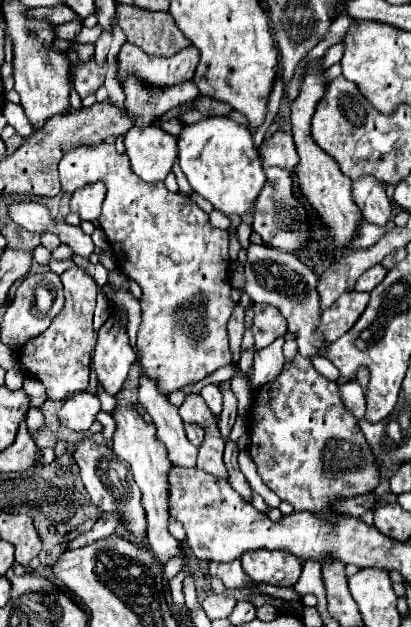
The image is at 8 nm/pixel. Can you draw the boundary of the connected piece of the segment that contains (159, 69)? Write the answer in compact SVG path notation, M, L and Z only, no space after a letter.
M126 41L116 55L116 65L120 85L126 81L126 77L134 75L138 81L150 87L172 87L194 77L198 65L198 49L188 45L184 51L178 51L172 57L156 57Z

